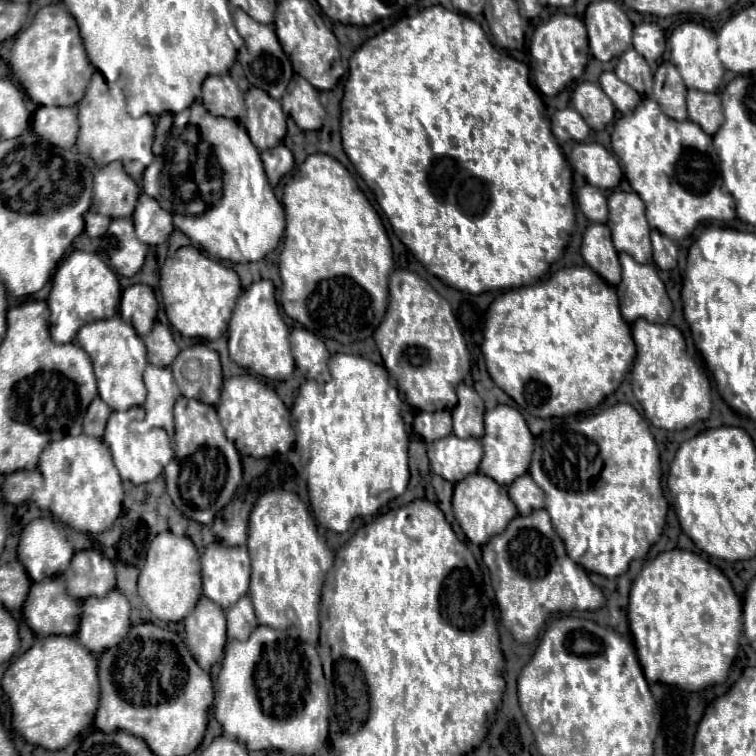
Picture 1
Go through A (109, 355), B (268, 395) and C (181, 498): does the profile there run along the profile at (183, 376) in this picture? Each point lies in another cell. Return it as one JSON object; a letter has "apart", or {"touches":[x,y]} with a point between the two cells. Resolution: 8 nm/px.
{"A":"apart","B":{"touches":[220,393]},"C":{"touches":[197,399]}}

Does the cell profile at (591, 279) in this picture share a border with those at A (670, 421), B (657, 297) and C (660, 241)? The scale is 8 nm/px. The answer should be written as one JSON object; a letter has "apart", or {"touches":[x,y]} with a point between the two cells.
{"A":{"touches":[635,350]},"B":{"touches":[619,307]},"C":"apart"}

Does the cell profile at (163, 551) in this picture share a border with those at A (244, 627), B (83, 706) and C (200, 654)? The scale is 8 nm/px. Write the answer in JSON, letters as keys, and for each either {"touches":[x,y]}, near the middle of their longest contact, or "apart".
{"A":"apart","B":"apart","C":{"touches":[192,610]}}

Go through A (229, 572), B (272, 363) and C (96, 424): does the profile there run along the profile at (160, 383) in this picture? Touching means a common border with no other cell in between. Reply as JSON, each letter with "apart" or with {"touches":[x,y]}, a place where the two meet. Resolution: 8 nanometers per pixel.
{"A":"apart","B":"apart","C":"apart"}

